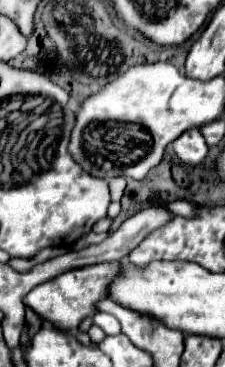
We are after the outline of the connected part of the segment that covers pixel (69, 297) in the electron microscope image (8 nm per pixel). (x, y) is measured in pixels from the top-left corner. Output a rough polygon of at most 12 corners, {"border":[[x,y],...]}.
{"border":[[122,261],[66,271],[34,287],[24,305],[56,329],[74,331]]}

